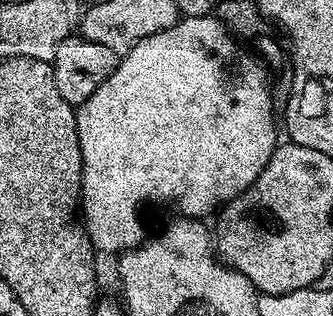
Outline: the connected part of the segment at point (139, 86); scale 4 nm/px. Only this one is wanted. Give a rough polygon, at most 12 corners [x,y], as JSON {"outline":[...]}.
{"outline":[[215,16],[120,57],[76,109],[84,232],[204,219],[278,144],[270,78]]}

